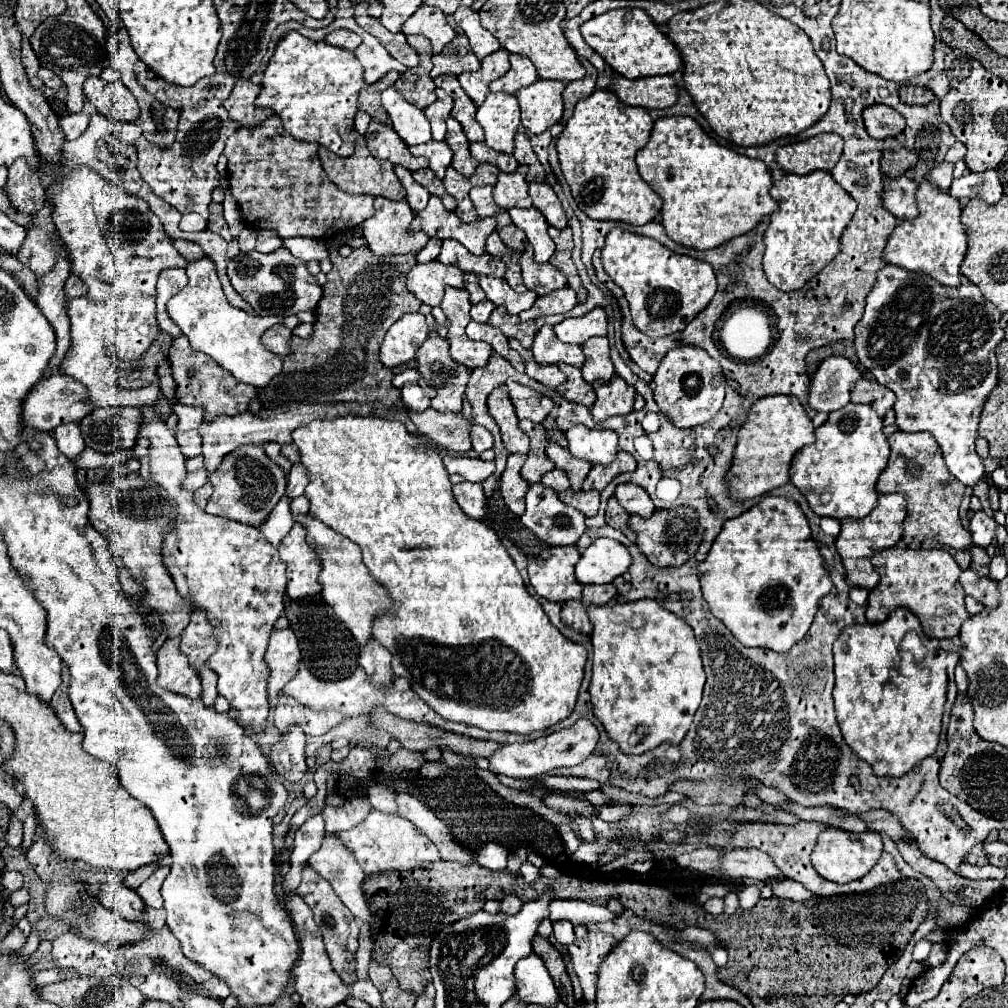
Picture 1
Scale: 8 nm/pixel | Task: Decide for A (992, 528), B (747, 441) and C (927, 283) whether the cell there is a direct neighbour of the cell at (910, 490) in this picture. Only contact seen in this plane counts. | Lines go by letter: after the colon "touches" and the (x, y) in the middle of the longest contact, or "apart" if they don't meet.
A: touches (969, 532)
B: apart
C: touches (940, 450)

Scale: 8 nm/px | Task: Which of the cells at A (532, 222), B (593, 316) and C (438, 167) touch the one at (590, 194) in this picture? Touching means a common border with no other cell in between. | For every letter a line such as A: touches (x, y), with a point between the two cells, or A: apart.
A: apart
B: apart
C: apart

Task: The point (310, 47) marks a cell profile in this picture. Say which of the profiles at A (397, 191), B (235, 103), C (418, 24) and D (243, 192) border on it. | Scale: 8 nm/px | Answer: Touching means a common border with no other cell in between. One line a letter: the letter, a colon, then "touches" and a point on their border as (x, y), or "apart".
A: touches (350, 136)
B: touches (259, 106)
C: apart
D: touches (290, 134)

